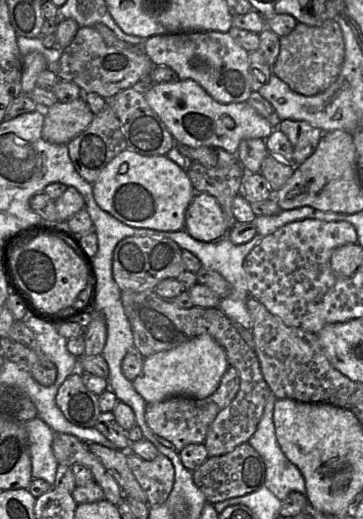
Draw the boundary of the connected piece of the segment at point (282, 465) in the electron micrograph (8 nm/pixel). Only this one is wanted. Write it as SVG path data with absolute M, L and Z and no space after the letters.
M271 393L256 431L250 437L248 443L264 461L266 469L264 486L280 501L283 501L291 492L306 495L306 486L302 473L285 456L278 444L273 422L276 399L276 396Z

